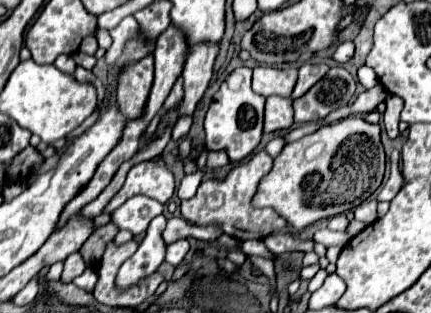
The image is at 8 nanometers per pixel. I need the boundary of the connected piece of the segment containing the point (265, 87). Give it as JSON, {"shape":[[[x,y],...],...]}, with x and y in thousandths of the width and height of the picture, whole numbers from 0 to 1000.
{"shape":[[[601,208],[587,220],[587,291],[624,310],[675,310],[675,291],[689,259],[689,214],[624,214]]]}

